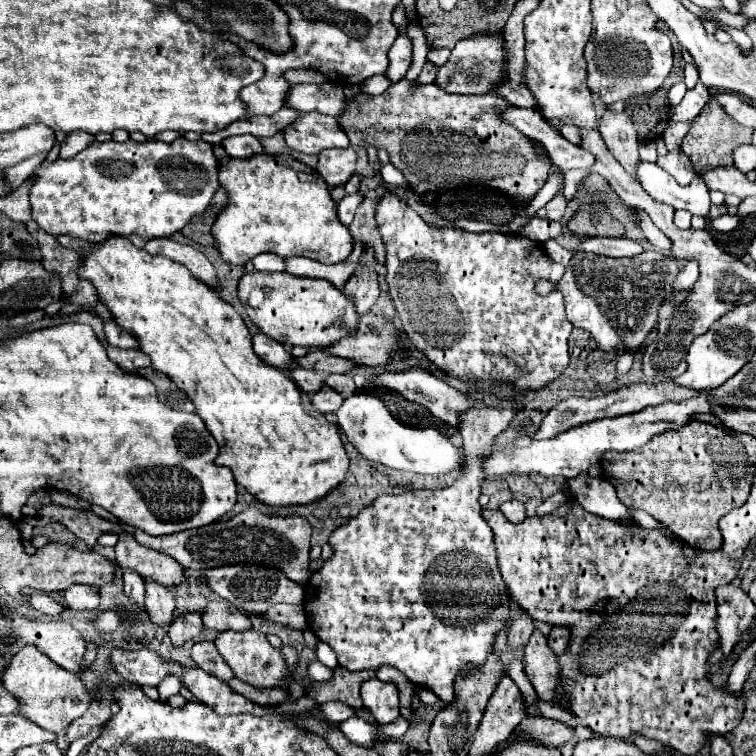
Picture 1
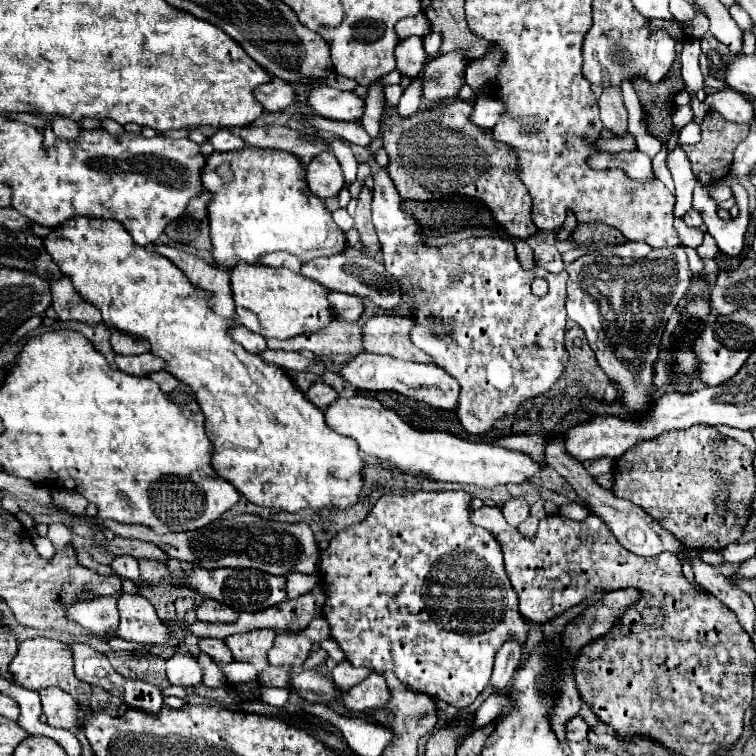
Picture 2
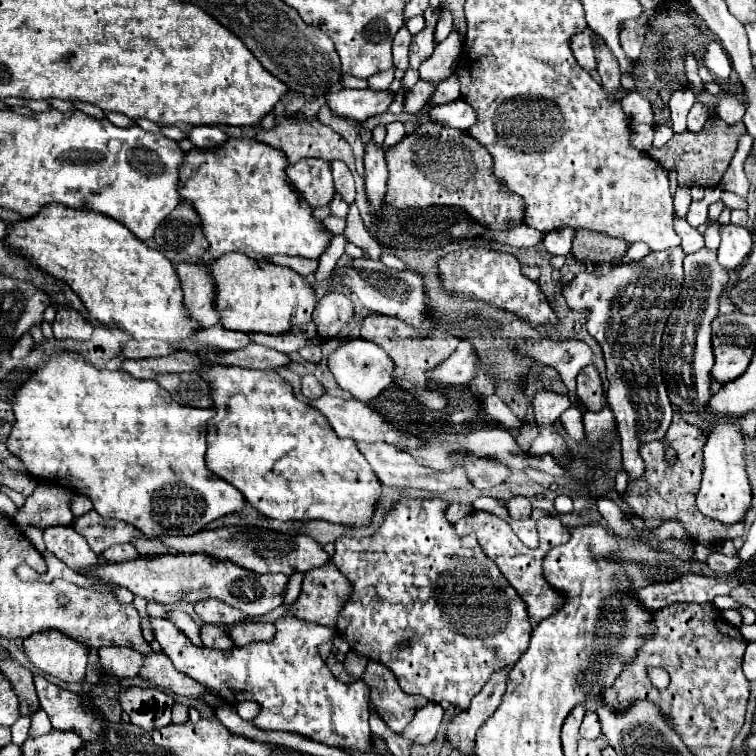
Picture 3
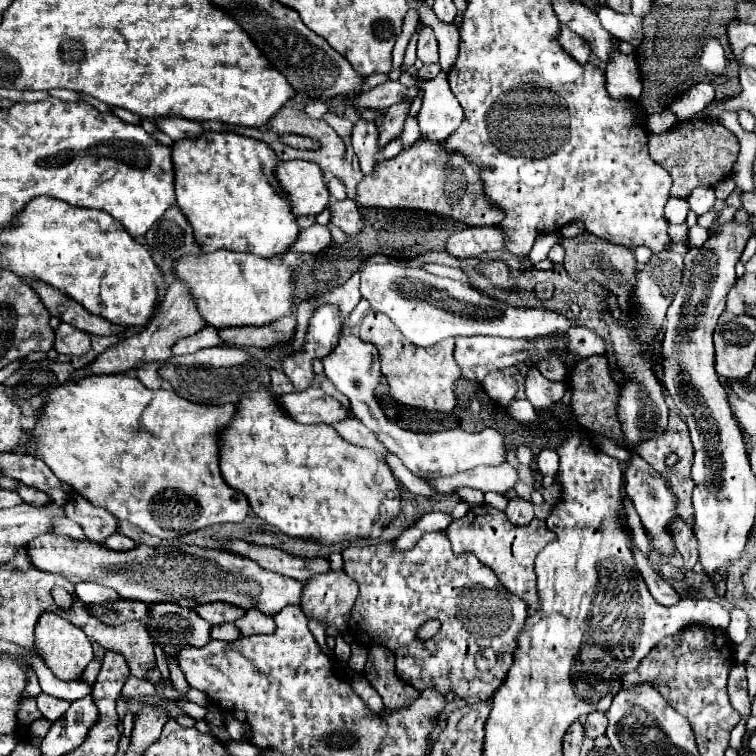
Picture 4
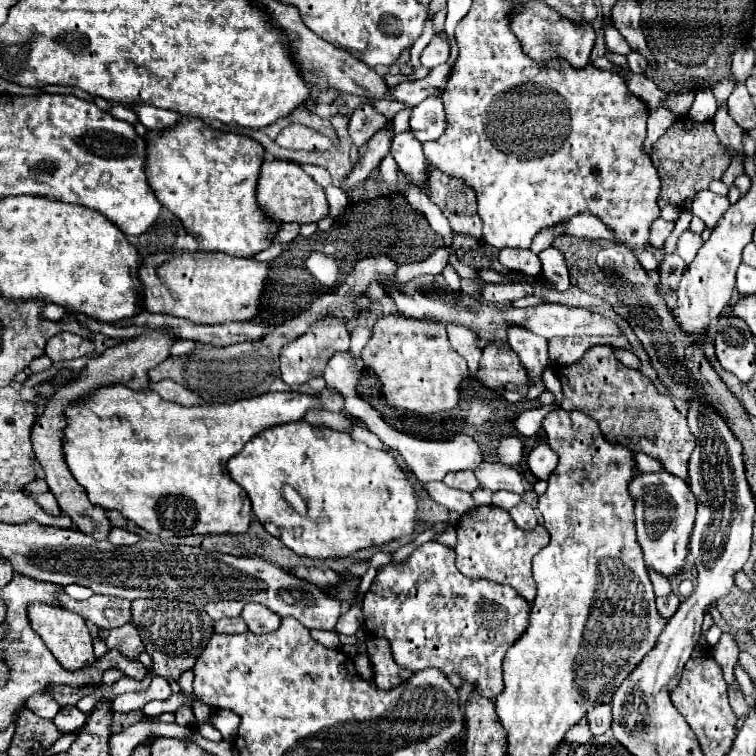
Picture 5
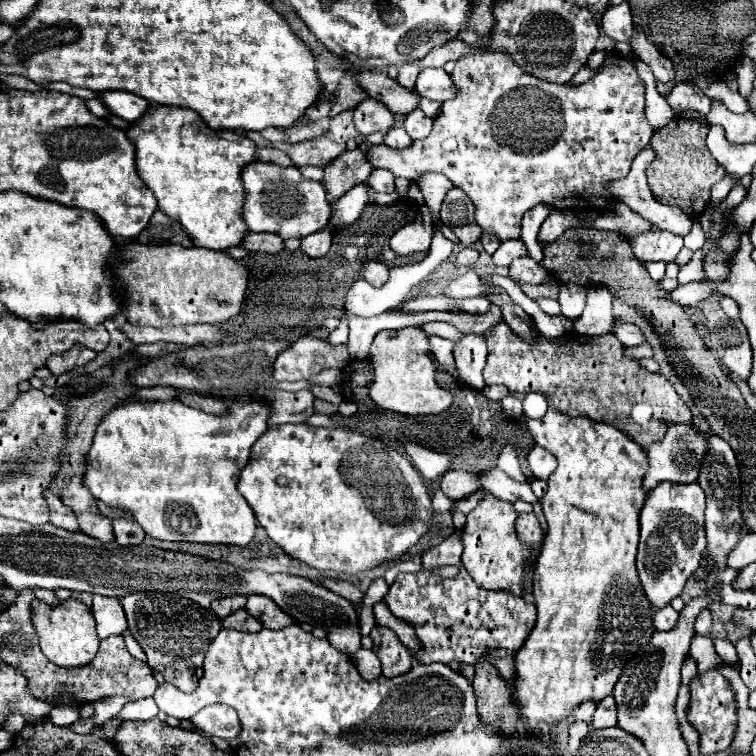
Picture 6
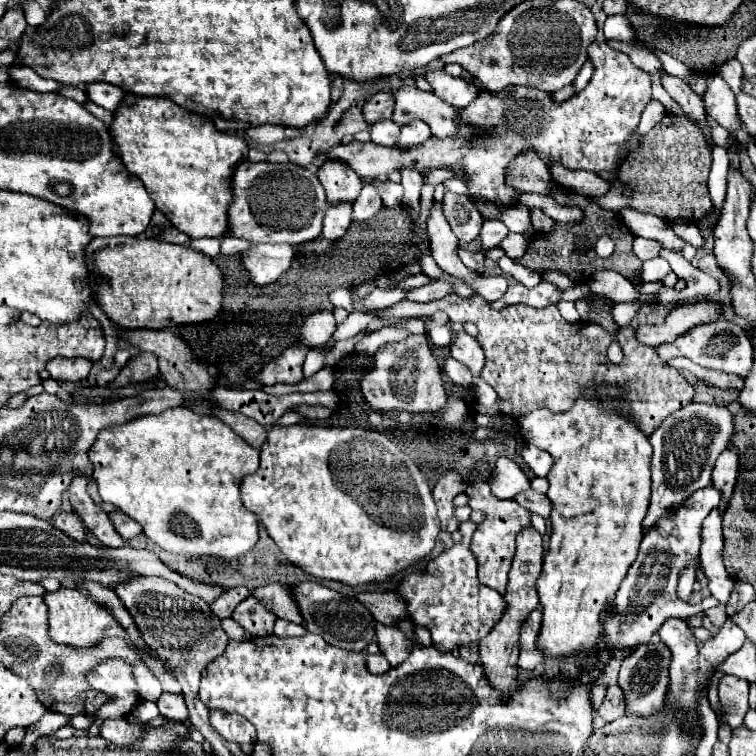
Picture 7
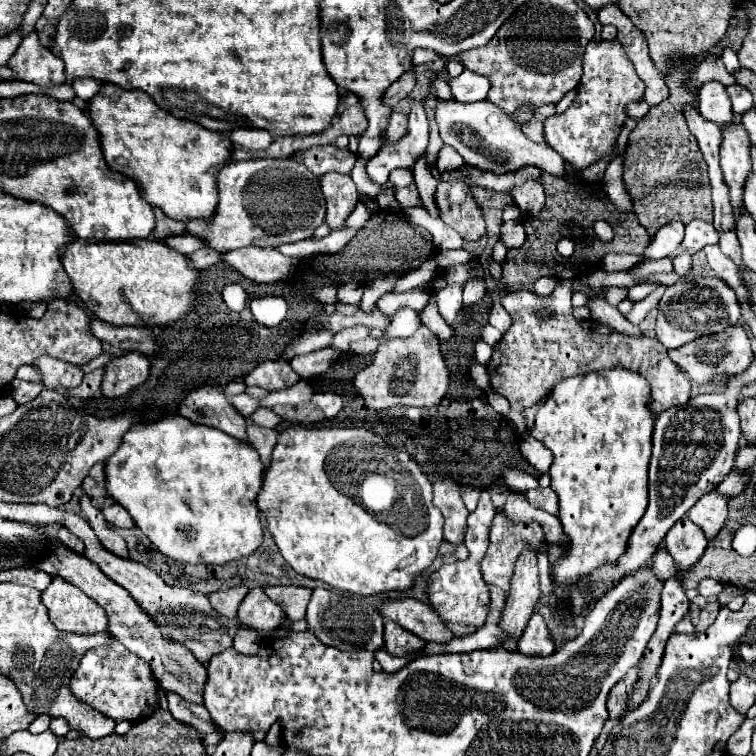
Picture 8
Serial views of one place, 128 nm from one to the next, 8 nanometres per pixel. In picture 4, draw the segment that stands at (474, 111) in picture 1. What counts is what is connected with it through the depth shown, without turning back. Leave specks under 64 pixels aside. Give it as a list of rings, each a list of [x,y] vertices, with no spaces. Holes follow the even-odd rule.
[[[418,140],[416,144],[404,148],[396,158],[384,160],[376,164],[376,172],[372,176],[364,176],[356,186],[356,204],[358,206],[380,206],[380,208],[420,208],[434,212],[438,216],[452,218],[456,222],[462,222],[466,226],[496,226],[504,212],[484,198],[484,184],[480,182],[480,172],[476,164],[466,162],[460,154],[450,154],[444,150],[442,142],[430,142],[430,140]]]

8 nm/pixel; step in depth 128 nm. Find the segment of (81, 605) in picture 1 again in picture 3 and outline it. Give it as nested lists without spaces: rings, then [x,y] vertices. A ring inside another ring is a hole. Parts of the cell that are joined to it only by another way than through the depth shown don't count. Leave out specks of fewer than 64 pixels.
[[[286,612],[280,620],[276,620],[276,634],[268,642],[252,642],[246,646],[234,646],[228,652],[220,652],[218,648],[204,648],[194,646],[172,622],[164,618],[150,618],[156,640],[162,646],[162,652],[172,660],[172,664],[178,668],[178,672],[190,676],[198,684],[204,684],[204,688],[216,692],[222,700],[230,704],[238,704],[242,700],[252,700],[260,706],[260,712],[254,718],[254,724],[260,730],[282,730],[282,732],[296,732],[302,734],[314,742],[346,748],[346,750],[360,750],[370,752],[372,750],[372,732],[368,726],[368,686],[358,680],[354,684],[342,684],[334,678],[326,662],[320,658],[318,644],[328,642],[334,638],[334,630],[312,624],[306,620],[300,620]]]

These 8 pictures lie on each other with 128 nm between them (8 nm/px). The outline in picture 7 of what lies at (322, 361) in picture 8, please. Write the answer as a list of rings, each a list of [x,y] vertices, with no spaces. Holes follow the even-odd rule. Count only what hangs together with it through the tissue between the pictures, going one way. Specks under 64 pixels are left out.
[[[364,332],[358,333],[354,338],[348,338],[348,340],[340,340],[336,342],[328,352],[326,352],[326,358],[324,358],[324,366],[334,366],[340,358],[348,356],[354,352],[354,344],[359,342],[364,336],[368,334]]]

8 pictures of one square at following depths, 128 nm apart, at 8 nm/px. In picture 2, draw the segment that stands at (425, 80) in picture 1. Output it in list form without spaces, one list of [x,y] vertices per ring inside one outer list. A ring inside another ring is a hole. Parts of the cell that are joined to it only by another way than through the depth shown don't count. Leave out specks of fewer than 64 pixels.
[[[414,80],[414,82],[410,84],[410,88],[404,90],[396,114],[398,114],[400,118],[410,118],[410,116],[418,110],[420,100],[422,100],[422,98],[420,98],[420,80]]]

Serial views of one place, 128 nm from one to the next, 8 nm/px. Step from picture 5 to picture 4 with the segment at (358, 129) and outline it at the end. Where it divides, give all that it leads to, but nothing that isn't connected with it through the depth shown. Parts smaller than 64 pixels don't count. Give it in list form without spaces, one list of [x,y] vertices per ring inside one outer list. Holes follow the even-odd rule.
[[[358,118],[352,128],[352,146],[360,160],[360,168],[364,174],[370,174],[376,166],[378,158],[378,126],[374,122]]]

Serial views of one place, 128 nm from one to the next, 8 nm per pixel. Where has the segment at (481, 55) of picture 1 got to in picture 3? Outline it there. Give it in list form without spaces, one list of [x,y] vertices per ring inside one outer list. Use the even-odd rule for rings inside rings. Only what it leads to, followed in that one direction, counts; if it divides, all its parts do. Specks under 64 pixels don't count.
[[[422,80],[416,82],[416,86],[414,86],[412,90],[408,90],[406,96],[404,96],[404,112],[406,112],[406,114],[418,112],[418,110],[428,102],[430,94],[434,92],[434,88],[436,88],[436,84],[422,82]]]

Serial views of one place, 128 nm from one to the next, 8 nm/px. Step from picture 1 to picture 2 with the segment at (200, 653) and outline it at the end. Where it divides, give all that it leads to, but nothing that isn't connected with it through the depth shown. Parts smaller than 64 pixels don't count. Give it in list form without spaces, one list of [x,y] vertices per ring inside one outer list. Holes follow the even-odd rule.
[[[200,638],[200,650],[210,654],[210,658],[218,664],[234,660],[230,648],[224,644],[224,640],[218,640],[218,638]]]

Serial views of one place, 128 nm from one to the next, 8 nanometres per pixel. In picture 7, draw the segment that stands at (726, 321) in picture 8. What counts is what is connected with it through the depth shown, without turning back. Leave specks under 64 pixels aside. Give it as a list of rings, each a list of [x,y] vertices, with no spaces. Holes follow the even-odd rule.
[[[702,298],[692,302],[682,302],[672,308],[666,320],[658,326],[638,326],[636,336],[640,342],[650,346],[670,344],[676,338],[684,336],[692,326],[710,324],[724,318],[724,304],[714,298]]]

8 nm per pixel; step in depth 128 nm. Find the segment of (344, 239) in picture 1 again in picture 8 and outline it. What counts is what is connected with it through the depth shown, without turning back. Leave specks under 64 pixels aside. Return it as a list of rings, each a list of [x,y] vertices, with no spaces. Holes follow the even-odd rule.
[[[102,84],[100,92],[86,102],[86,114],[92,118],[98,128],[100,148],[108,162],[108,166],[130,180],[134,180],[140,188],[142,198],[150,206],[158,206],[166,212],[166,216],[174,220],[190,220],[190,218],[210,218],[218,204],[216,192],[216,174],[232,156],[232,142],[228,134],[218,134],[202,128],[196,122],[174,118],[172,114],[158,108],[146,92],[140,90],[124,90],[116,84]]]

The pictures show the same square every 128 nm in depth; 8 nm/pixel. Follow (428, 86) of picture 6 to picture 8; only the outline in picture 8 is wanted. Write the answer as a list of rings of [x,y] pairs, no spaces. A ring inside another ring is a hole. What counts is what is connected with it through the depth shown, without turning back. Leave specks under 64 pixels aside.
[[[464,70],[458,78],[450,80],[450,88],[458,102],[480,102],[488,96],[490,80],[470,70]]]

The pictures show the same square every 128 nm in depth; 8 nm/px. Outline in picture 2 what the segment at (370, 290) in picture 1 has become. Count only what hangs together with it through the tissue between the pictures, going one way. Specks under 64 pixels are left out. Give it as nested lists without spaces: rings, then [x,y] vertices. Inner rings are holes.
[[[328,294],[328,302],[332,304],[332,310],[336,314],[336,320],[342,320],[342,322],[358,322],[358,318],[364,312],[362,300],[358,296]]]

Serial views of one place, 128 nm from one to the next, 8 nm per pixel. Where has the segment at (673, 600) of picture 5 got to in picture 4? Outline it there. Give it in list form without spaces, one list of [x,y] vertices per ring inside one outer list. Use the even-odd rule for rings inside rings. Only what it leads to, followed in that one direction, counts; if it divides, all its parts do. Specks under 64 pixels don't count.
[[[632,546],[632,550],[634,550],[634,558],[636,558],[636,564],[638,564],[638,570],[640,570],[642,578],[646,580],[646,586],[648,586],[650,594],[654,596],[654,600],[656,600],[658,604],[662,604],[662,606],[678,604],[678,602],[680,602],[678,592],[676,592],[662,576],[658,576],[658,574],[650,568],[646,556],[644,556],[636,546]]]

